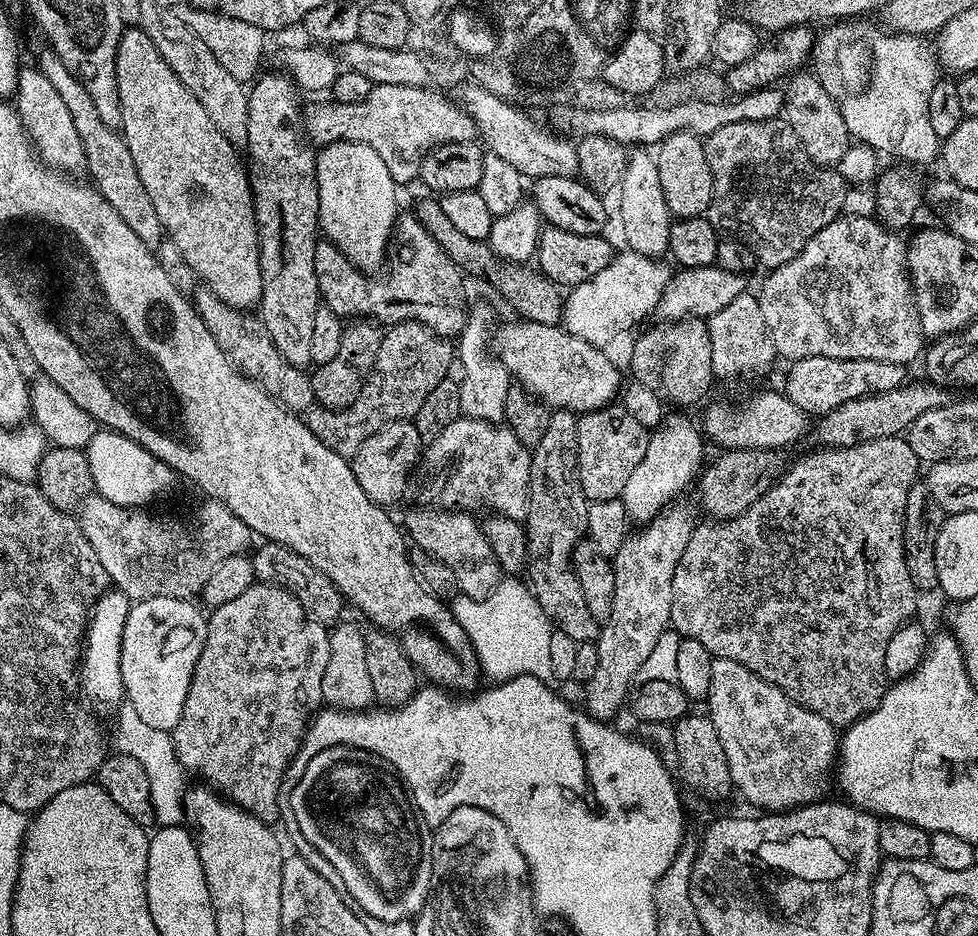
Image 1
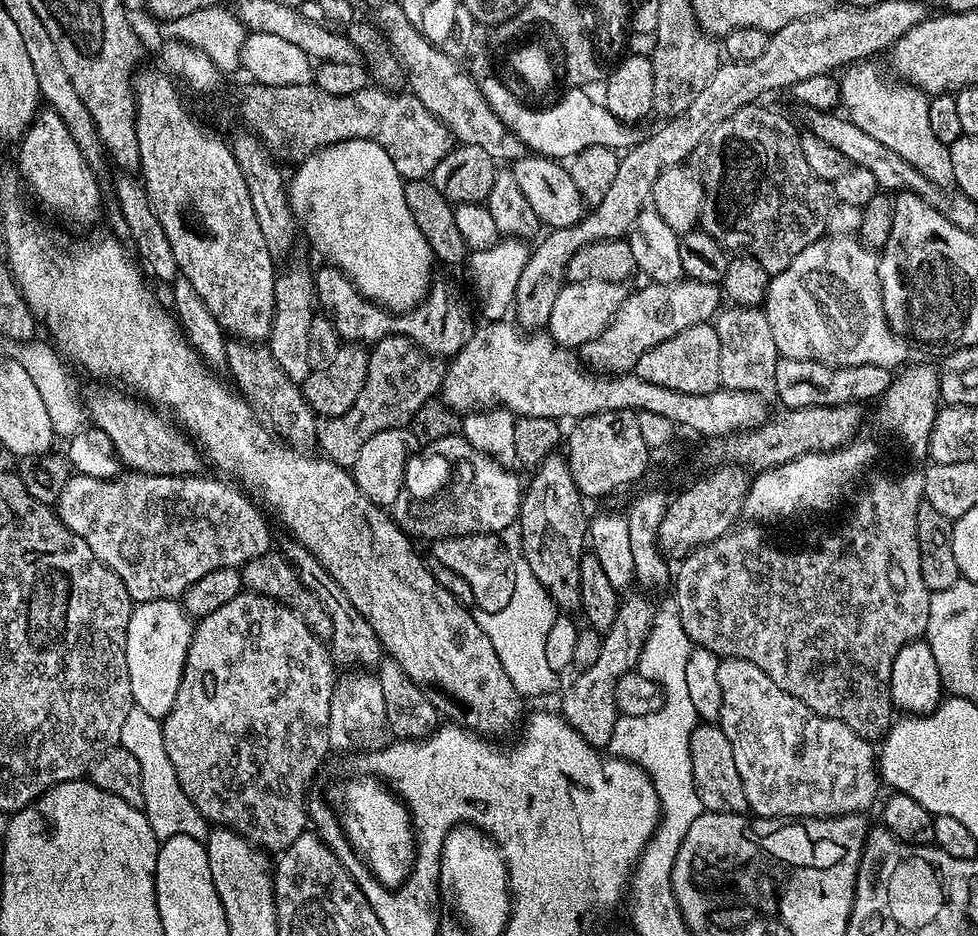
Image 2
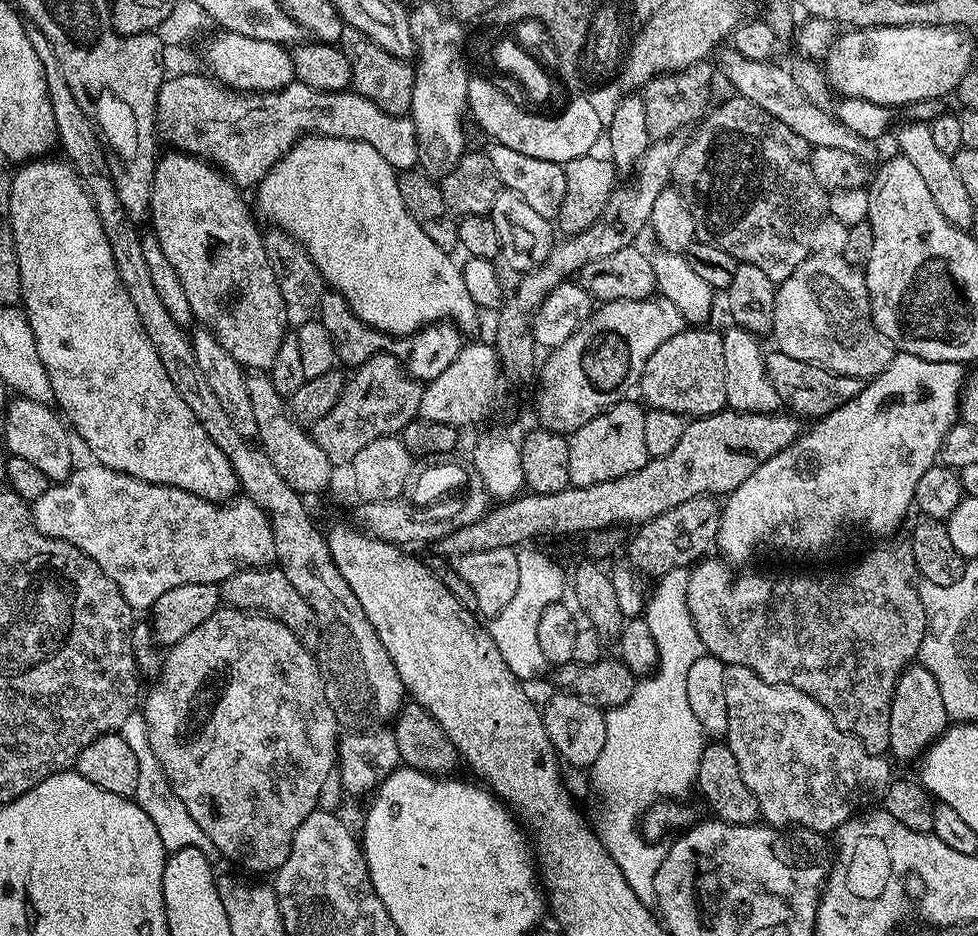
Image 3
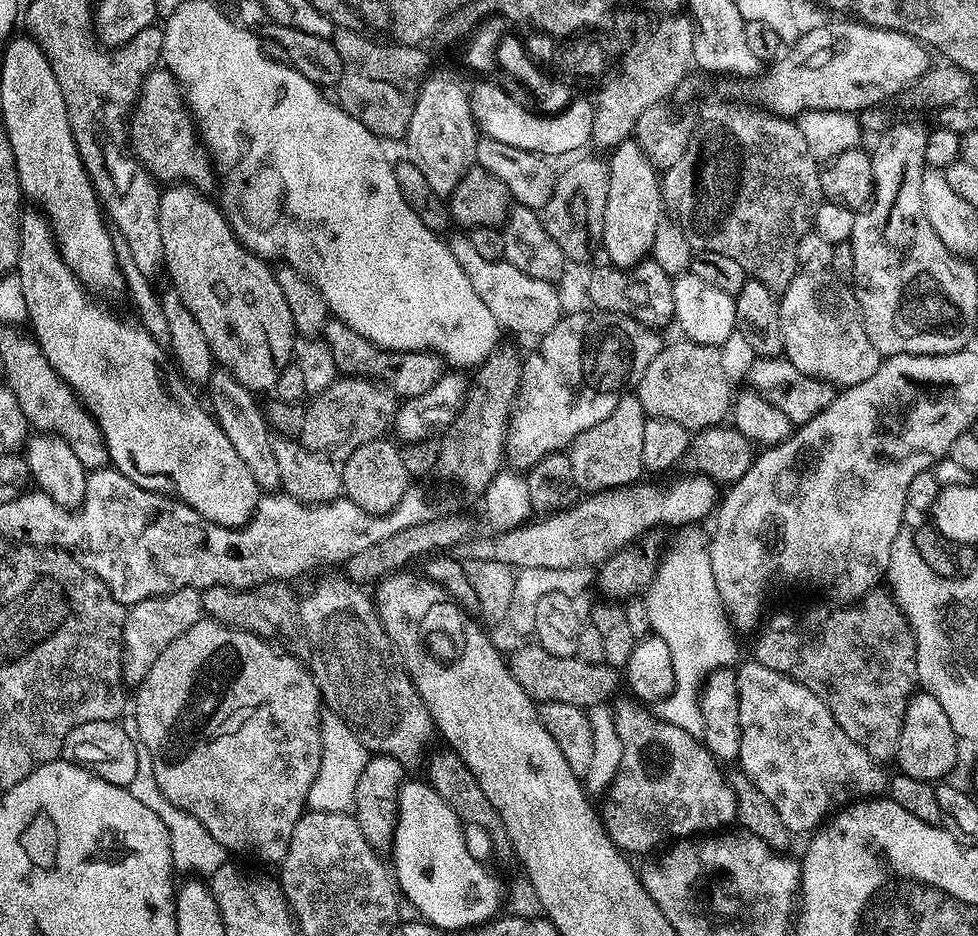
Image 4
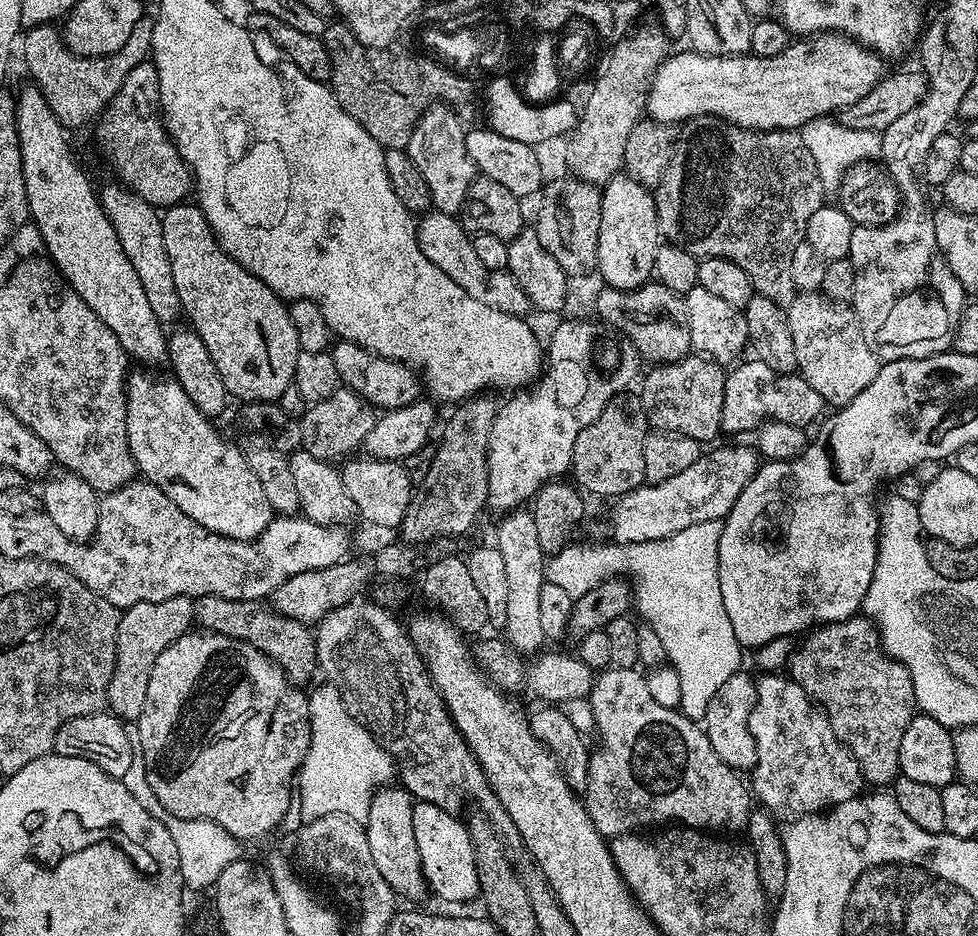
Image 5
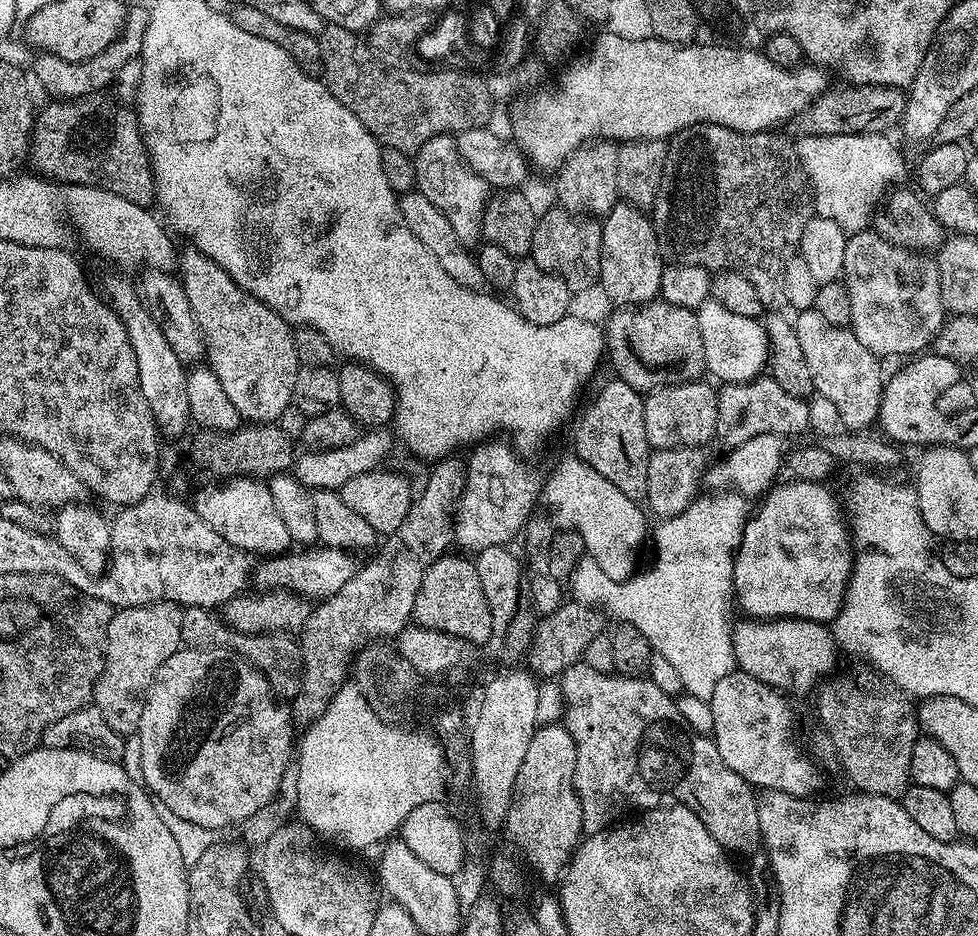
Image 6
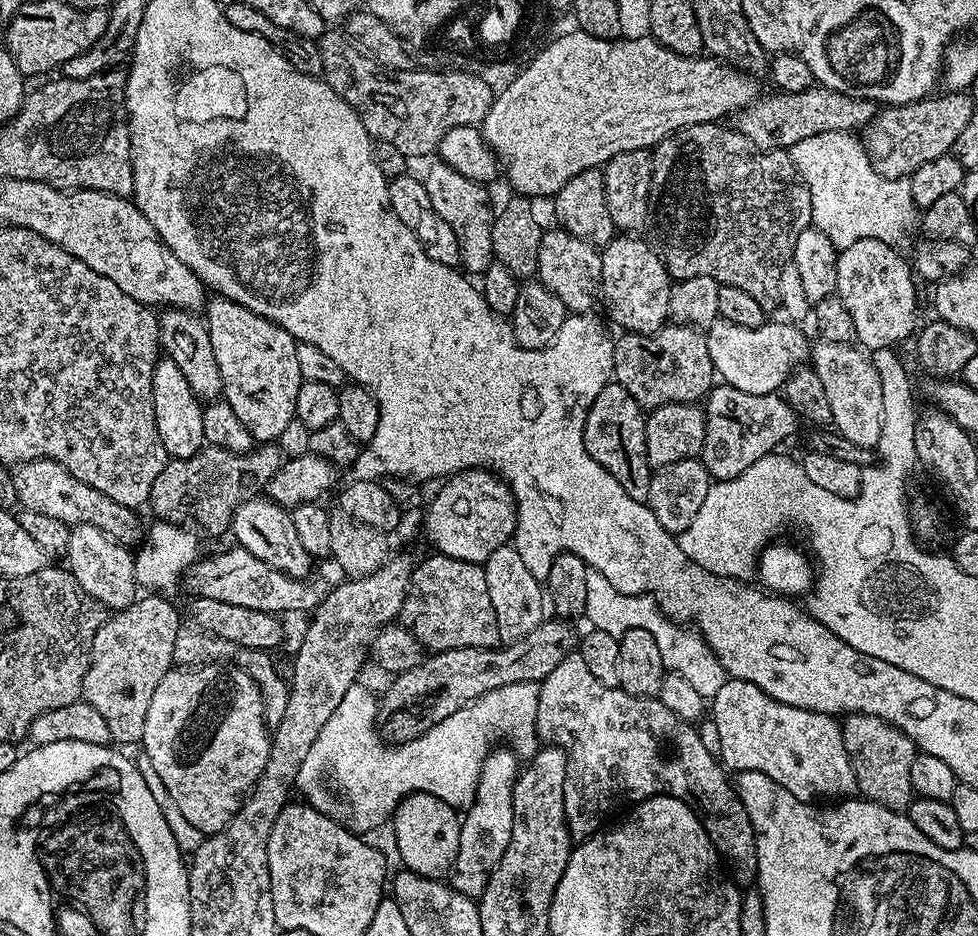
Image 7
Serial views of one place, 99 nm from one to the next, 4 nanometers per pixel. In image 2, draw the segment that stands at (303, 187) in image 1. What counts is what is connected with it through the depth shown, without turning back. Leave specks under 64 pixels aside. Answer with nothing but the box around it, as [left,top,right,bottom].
[266,268,314,385]

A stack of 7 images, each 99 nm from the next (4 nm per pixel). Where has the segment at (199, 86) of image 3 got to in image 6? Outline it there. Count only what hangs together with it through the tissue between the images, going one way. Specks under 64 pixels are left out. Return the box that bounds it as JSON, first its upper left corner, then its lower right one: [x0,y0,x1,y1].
[30,91,156,208]

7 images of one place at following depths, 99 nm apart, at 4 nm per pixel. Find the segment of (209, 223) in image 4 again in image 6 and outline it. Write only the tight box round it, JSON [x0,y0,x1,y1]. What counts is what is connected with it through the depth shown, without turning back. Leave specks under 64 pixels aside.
[178,246,302,424]

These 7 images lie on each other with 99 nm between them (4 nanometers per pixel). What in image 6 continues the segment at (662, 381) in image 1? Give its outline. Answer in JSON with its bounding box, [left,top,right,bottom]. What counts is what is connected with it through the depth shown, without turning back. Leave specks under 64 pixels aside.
[642,379,718,449]

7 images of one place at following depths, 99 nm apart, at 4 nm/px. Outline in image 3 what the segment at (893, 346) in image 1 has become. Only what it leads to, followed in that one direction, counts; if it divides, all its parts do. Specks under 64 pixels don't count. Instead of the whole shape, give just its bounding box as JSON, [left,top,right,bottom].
[770,252,894,382]

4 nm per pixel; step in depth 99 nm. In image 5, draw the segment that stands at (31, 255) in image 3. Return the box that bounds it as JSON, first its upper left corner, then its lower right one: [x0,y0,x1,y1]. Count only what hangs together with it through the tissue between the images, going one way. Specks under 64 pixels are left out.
[126,370,274,540]

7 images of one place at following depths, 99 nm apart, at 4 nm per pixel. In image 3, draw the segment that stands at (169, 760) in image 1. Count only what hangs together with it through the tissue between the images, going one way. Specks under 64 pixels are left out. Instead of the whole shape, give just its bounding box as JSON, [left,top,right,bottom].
[118,711,218,861]

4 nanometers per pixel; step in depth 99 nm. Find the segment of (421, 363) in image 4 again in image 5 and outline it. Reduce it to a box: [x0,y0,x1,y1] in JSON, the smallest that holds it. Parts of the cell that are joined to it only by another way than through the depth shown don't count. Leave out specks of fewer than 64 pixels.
[330,339,422,410]

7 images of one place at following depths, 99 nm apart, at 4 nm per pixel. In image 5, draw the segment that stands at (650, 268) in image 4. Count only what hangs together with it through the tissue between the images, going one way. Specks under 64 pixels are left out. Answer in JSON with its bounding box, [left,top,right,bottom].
[596,282,693,365]

